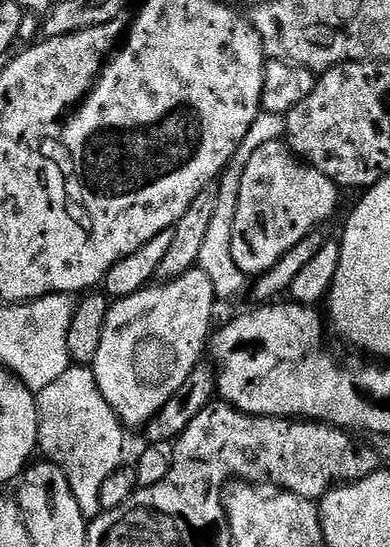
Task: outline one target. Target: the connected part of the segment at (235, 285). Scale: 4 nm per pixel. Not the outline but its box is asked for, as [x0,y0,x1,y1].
[198,112,286,300]

